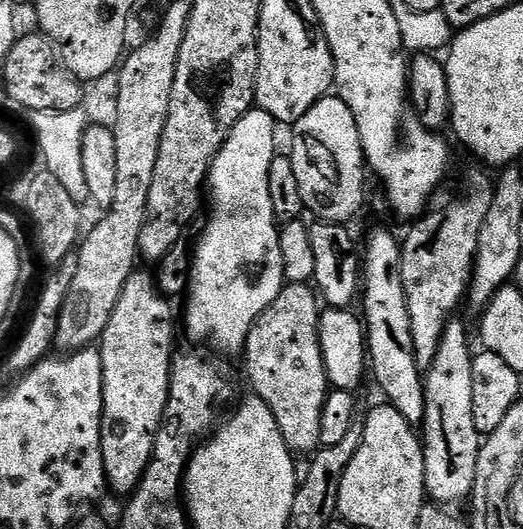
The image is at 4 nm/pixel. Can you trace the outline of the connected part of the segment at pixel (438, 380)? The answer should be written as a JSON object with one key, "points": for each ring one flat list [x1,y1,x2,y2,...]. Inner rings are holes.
{"points":[[453,321,445,329,441,349,437,349,433,365,425,373,429,380,423,384,425,417,421,424,425,485,428,496,439,505,459,503,475,489,481,436,477,425,473,425,472,358,466,325]]}

